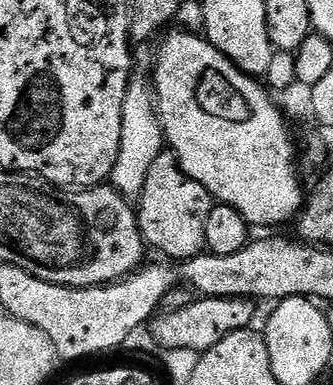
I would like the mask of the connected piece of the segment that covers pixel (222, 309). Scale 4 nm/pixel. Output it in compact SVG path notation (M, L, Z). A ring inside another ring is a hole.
M200 297L182 311L159 314L151 322L150 330L155 344L161 350L181 348L201 354L222 343L226 335L249 328L256 317L256 305L255 300L247 297Z

